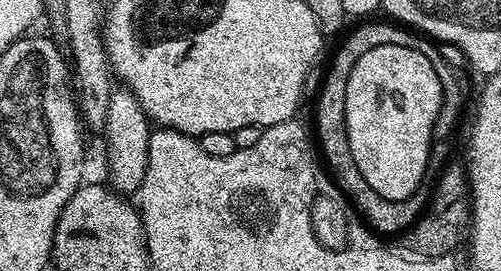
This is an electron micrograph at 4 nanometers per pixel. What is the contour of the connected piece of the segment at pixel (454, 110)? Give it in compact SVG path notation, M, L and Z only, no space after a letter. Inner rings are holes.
M365 19L357 25L353 30L350 28L344 34L345 42L337 49L337 54L333 57L333 62L329 65L329 70L325 73L325 82L321 85L321 94L317 97L317 133L315 131L315 141L319 146L320 156L323 158L324 164L327 166L328 172L334 182L343 190L344 195L354 206L360 207L359 213L362 218L367 222L369 229L376 231L381 235L389 235L385 233L397 233L397 235L404 234L405 230L421 216L422 212L418 209L417 205L425 208L427 204L427 197L417 197L417 201L413 201L413 205L393 205L393 209L373 209L367 201L367 190L365 188L365 180L363 175L359 175L359 167L355 167L355 159L351 155L351 143L347 143L347 123L345 122L345 100L347 99L347 79L351 79L351 70L354 69L355 63L359 63L359 58L367 51L371 51L372 45L385 45L385 41L401 41L401 45L421 45L421 49L425 49L425 53L429 53L429 57L437 57L437 73L441 73L441 81L445 81L445 89L449 89L449 105L445 105L445 117L458 117L462 116L463 111L461 108L465 105L465 93L461 90L461 81L458 74L454 73L449 77L450 73L454 72L454 66L449 61L441 65L447 59L446 54L439 48L437 52L433 53L438 46L434 44L428 36L422 35L417 31L410 31L408 28L402 27L397 23L390 23L385 21L373 21L377 19Z

